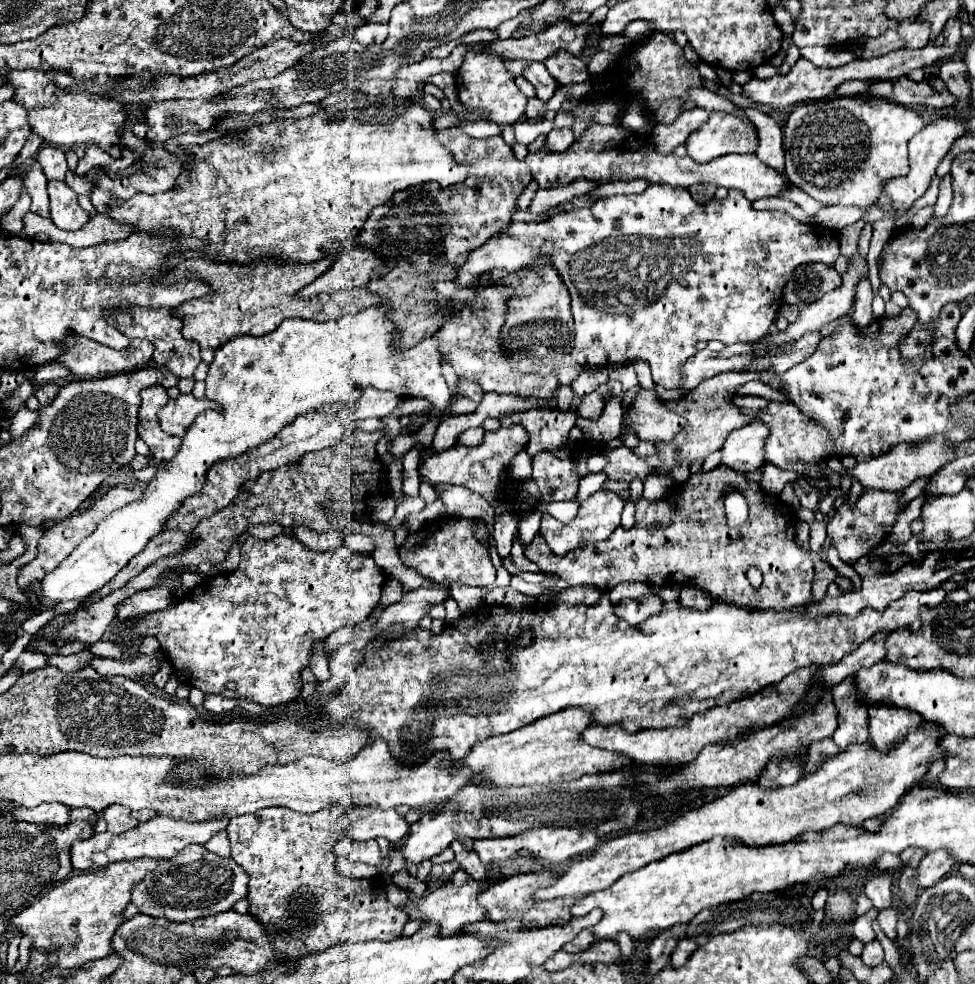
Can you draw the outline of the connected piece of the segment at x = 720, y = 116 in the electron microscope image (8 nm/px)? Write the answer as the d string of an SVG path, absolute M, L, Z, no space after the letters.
M712 112L710 114L710 120L698 128L696 132L692 132L686 140L686 148L688 148L688 156L696 162L710 162L718 156L724 156L724 154L732 154L732 152L738 152L738 154L750 154L756 150L756 134L752 130L752 126L748 124L748 120L740 120L736 114L724 114L724 112Z

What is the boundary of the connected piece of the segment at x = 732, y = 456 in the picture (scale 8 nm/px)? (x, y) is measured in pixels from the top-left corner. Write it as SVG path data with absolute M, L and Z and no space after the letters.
M746 424L744 428L732 430L722 446L722 464L736 472L752 472L764 464L764 438L768 436L768 428L764 424Z

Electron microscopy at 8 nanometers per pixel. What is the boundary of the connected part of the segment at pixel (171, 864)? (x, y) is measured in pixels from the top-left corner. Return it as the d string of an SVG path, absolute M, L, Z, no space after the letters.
M192 844L174 858L160 860L160 866L154 872L148 872L146 878L134 886L132 902L142 914L174 922L188 922L226 912L246 894L248 874L232 858L222 858L214 852L208 852L200 844Z

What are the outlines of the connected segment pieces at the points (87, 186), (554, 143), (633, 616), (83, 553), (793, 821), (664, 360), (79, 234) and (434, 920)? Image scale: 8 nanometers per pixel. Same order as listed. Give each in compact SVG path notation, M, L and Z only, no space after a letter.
M68 172L64 180L66 180L66 184L68 184L70 188L74 188L74 192L76 192L76 194L90 196L90 192L92 192L92 184L90 184L90 180L88 180L88 178L82 178L82 176L74 174L74 172Z
M570 128L552 130L552 132L548 134L548 140L546 140L546 150L560 152L560 150L566 150L572 142L574 142L574 136L572 136L572 130L570 130Z
M648 594L642 598L624 598L614 606L614 612L624 618L630 626L640 626L642 622L646 622L650 616L654 616L656 612L660 612L664 606L664 600L658 594Z
M370 306L358 314L328 322L288 318L266 336L238 336L220 346L205 379L205 396L218 403L224 412L204 412L194 420L192 428L188 428L182 438L180 452L152 478L144 498L130 502L104 518L94 534L78 544L56 570L44 576L40 584L42 600L48 600L50 604L82 600L102 588L152 536L162 532L164 520L186 496L200 492L206 470L216 460L228 456L236 458L242 452L260 446L300 414L312 412L322 404L340 400L354 402L368 384L378 390L392 390L398 396L426 398L436 410L448 408L452 396L442 376L436 340L426 338L410 350L398 350L392 346L392 334L394 328L384 310Z
M928 722L926 730L918 728L914 734L908 734L906 740L888 754L880 754L868 744L852 744L844 752L830 756L816 772L802 776L790 788L760 790L756 782L740 784L726 796L705 803L702 808L688 810L664 826L630 830L618 838L602 842L590 858L574 862L552 886L540 888L536 900L586 896L604 890L626 872L634 872L654 860L662 860L672 852L686 850L714 836L744 840L744 844L782 844L794 840L804 830L822 832L834 824L862 826L864 820L892 810L900 796L928 772L930 758L944 756L944 750L938 744L940 738L942 732Z
M656 184L642 194L608 196L598 200L592 208L556 214L538 224L512 222L468 254L454 284L474 290L478 278L488 270L500 268L514 274L522 268L532 268L550 246L552 266L572 296L572 316L576 324L574 360L580 366L604 366L606 362L624 364L642 358L650 364L654 382L668 390L676 388L682 376L680 366L694 356L696 342L720 340L724 344L736 344L762 340L783 304L784 284L794 268L804 262L834 266L840 254L834 230L816 228L816 232L812 232L786 212L754 210L742 192L730 190L724 200L712 198L700 206L688 190Z
M94 214L90 218L90 222L76 230L76 232L66 232L56 228L50 218L44 218L48 224L42 226L42 230L50 236L50 240L54 242L66 242L74 248L86 248L86 246L94 246L94 244L102 244L102 242L116 242L116 240L124 240L130 236L130 228L128 226L120 226L116 220L108 218L108 216L100 216Z
M458 870L452 876L452 882L446 882L440 888L436 888L434 892L424 894L420 898L412 896L408 902L400 904L398 908L406 912L408 920L418 922L420 926L438 924L440 926L440 936L456 936L464 924L484 920L484 908L480 908L480 904L476 902L476 894L482 892L484 888L488 888L488 882L476 882L464 870Z

